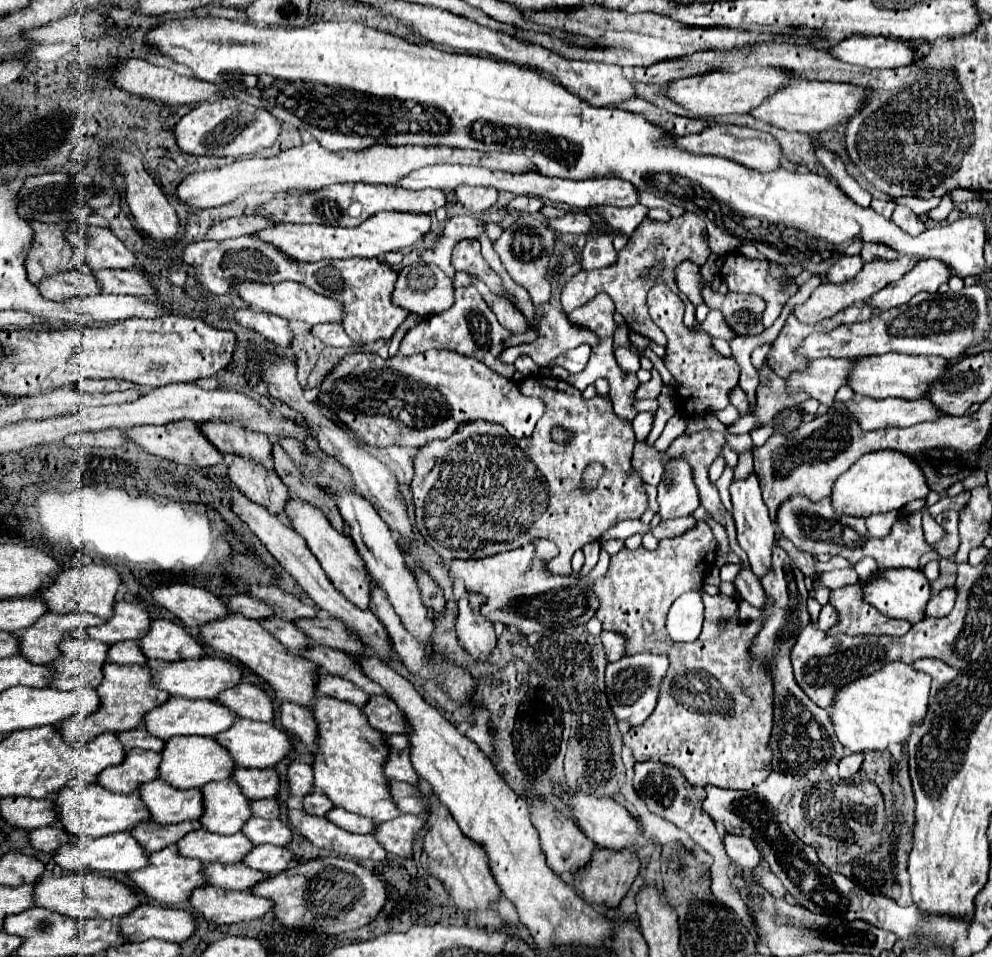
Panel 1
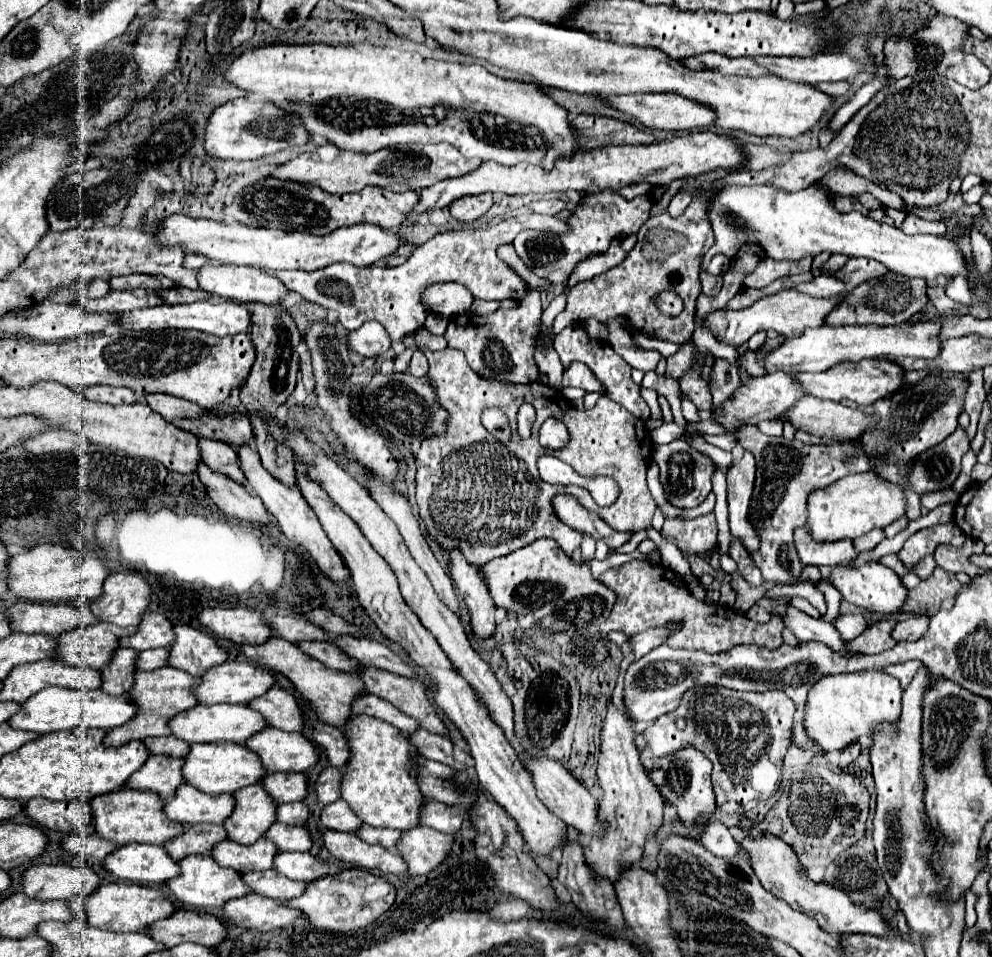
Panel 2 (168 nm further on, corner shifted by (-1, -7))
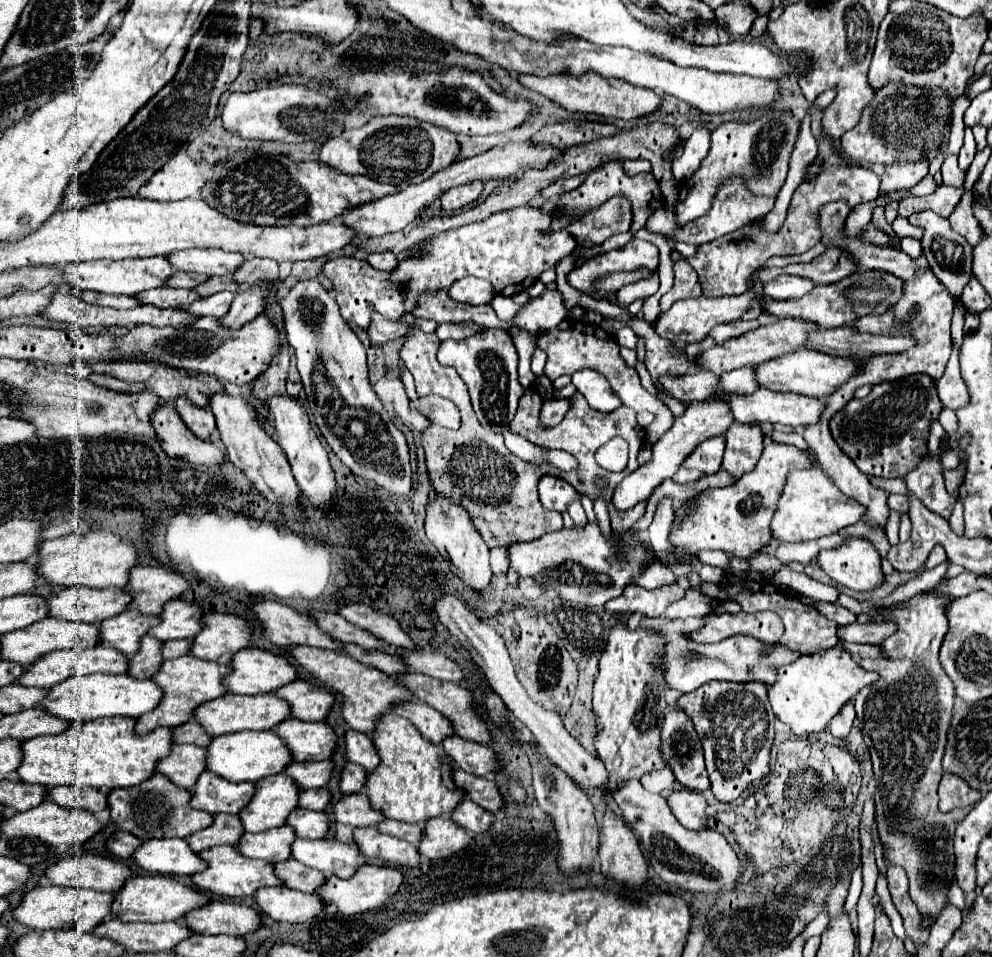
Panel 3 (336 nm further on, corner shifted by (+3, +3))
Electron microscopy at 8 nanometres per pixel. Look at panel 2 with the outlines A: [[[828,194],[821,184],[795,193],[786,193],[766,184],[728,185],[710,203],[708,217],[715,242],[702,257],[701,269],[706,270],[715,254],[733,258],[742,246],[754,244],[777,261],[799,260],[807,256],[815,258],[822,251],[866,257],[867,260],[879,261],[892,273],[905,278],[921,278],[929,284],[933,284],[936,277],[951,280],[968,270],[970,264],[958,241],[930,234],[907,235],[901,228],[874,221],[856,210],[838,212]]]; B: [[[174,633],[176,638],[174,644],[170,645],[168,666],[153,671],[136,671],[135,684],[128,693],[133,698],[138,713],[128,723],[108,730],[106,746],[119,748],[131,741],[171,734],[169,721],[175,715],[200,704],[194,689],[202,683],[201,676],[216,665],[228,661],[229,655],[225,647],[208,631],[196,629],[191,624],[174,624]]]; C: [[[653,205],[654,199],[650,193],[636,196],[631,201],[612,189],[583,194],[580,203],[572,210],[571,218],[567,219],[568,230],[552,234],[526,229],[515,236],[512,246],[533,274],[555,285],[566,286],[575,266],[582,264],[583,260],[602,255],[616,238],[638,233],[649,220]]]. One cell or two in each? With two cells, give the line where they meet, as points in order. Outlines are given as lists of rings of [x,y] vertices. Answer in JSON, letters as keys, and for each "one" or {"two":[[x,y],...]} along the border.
{"A":"one","B":{"two":[[168,666],[175,666],[200,677]]},"C":"one"}

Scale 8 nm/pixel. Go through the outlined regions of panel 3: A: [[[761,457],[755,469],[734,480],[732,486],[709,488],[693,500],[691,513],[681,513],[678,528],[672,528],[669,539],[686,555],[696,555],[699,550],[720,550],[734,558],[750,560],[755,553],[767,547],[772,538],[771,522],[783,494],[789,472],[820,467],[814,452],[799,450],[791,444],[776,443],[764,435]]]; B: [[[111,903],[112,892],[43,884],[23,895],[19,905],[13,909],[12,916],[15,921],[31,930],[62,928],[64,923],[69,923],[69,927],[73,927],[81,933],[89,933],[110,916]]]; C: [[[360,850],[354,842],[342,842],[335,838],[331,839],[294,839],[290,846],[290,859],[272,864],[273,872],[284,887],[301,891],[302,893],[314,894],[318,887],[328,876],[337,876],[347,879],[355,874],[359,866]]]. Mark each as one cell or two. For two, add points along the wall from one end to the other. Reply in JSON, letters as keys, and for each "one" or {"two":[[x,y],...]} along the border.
{"A":"one","B":"one","C":{"two":[[290,858],[318,869],[326,877]]}}

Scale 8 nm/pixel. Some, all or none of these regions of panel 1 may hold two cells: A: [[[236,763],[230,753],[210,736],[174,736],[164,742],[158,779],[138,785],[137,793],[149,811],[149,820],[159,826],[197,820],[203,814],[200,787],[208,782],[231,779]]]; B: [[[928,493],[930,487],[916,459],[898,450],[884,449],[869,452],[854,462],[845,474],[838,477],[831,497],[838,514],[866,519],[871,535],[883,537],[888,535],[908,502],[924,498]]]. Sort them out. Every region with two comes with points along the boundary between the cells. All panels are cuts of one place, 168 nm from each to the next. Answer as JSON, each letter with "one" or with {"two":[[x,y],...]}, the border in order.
{"A":{"two":[[158,779],[179,789],[199,788]]},"B":{"two":[[899,511],[890,510],[871,513],[865,518]]}}

